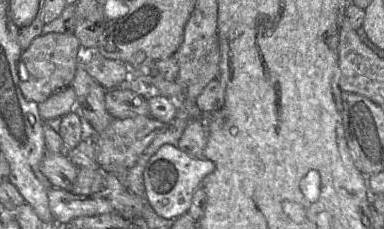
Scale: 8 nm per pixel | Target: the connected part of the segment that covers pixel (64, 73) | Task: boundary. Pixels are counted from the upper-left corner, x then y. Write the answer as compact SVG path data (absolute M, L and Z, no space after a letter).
M49 33L36 37L25 49L17 64L19 88L23 96L37 104L72 84L82 55L87 51L73 33Z

